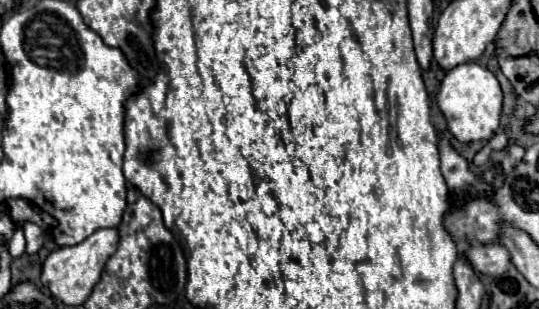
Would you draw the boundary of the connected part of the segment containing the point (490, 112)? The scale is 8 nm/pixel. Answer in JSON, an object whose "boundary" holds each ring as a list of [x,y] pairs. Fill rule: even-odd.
{"boundary":[[[462,63],[448,71],[442,79],[436,103],[446,117],[448,131],[462,143],[484,141],[494,135],[502,115],[502,89],[498,79],[478,63]]]}

